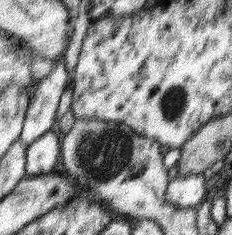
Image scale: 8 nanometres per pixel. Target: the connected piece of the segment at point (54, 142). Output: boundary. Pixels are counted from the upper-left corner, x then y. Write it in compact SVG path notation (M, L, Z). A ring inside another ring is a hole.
M56 129L47 131L26 148L26 174L29 177L51 173L59 162L61 135Z

